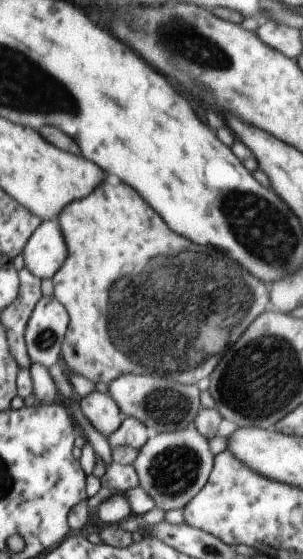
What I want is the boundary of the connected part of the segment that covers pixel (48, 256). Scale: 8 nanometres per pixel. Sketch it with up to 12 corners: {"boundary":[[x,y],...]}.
{"boundary":[[59,219],[45,220],[23,254],[41,279],[68,262]]}

